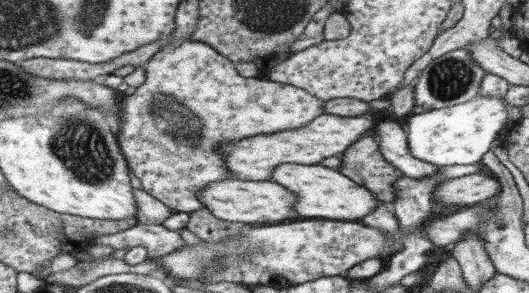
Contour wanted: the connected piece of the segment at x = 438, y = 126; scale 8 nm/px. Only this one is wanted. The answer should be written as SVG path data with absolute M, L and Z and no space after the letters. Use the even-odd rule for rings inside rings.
M478 93L471 100L461 104L426 110L418 114L411 113L406 120L405 132L408 153L418 160L432 163L439 168L450 165L481 163L482 155L490 150L496 134L501 133L509 124L506 120L506 108L504 106L506 106L506 102L502 98L481 96Z

